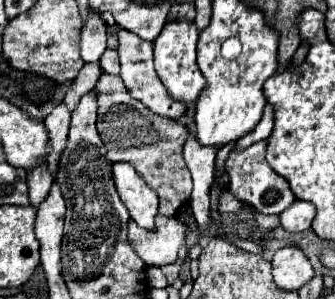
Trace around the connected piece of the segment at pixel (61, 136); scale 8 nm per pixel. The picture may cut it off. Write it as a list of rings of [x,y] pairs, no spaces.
[[[65,102],[57,104],[51,110],[51,114],[45,118],[45,126],[47,126],[47,132],[49,132],[47,166],[49,166],[51,174],[55,174],[57,164],[59,164],[59,154],[65,148],[65,140],[67,140],[67,132],[69,132],[69,120],[71,120],[71,112],[69,112]]]

